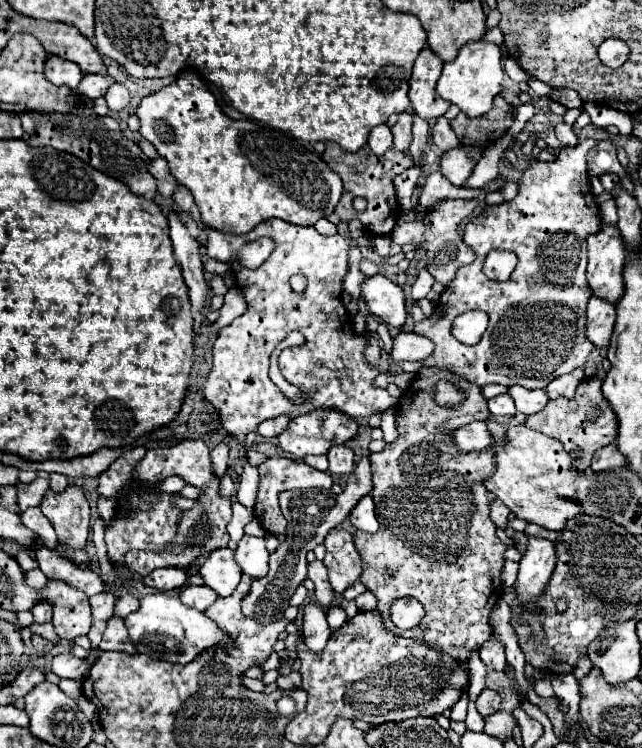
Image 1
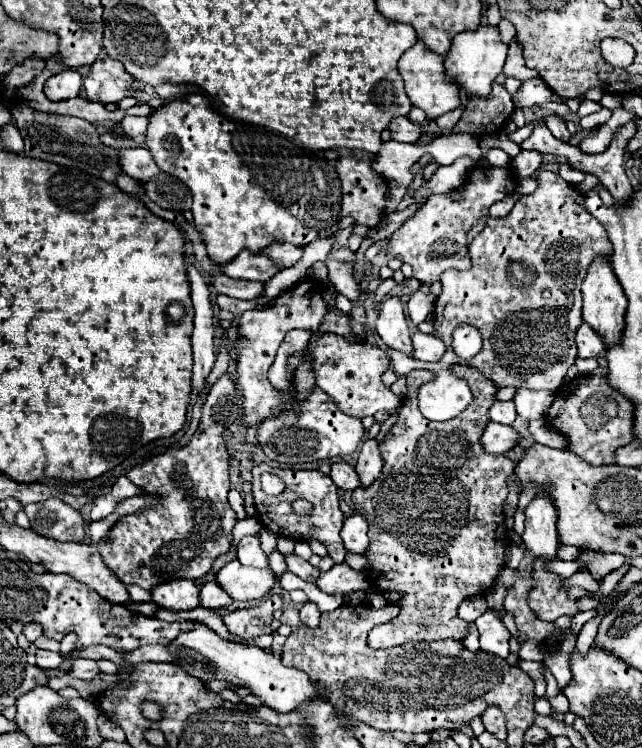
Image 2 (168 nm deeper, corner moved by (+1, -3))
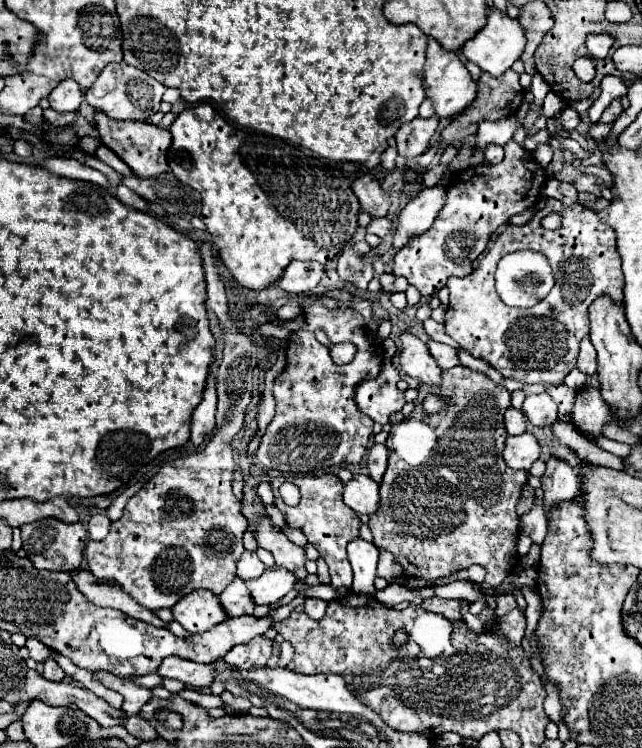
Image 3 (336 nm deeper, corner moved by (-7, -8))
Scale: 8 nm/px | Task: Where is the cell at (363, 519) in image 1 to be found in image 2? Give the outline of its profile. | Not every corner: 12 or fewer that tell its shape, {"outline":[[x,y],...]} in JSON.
{"outline":[[360,514],[346,518],[340,532],[348,552],[368,550],[368,524]]}

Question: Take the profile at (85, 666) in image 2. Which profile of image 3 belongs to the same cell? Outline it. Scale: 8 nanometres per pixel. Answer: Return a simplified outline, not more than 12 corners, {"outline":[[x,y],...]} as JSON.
{"outline":[[94,671],[104,687],[122,693],[126,719],[136,715],[152,697],[114,673]]}

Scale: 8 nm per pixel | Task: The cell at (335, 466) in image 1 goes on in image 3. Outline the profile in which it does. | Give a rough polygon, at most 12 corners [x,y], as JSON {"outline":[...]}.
{"outline":[[368,475],[344,483],[344,503],[360,515],[378,509],[378,483]]}

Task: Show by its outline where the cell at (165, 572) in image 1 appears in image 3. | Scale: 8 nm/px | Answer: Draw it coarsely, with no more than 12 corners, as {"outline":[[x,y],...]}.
{"outline":[[208,589],[182,597],[170,611],[192,633],[228,619]]}

